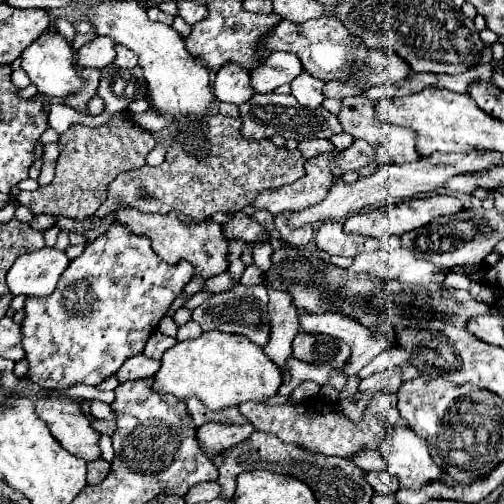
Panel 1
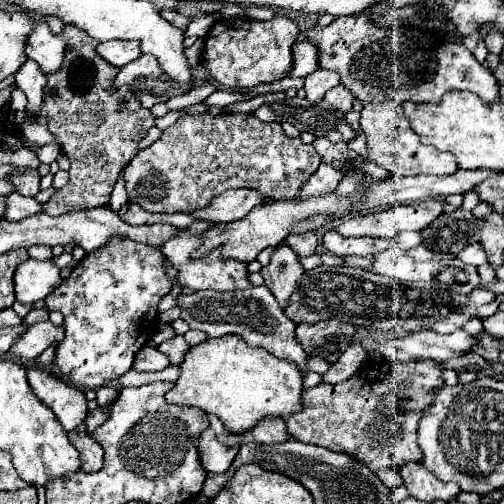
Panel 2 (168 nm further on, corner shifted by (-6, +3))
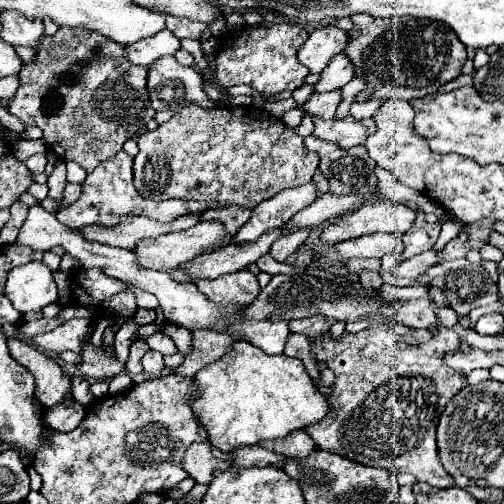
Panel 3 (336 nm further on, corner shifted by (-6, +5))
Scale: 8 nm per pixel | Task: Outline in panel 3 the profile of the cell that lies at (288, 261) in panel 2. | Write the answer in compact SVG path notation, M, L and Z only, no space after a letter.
M298 229L294 233L288 233L280 239L276 239L272 243L272 249L270 249L270 255L276 259L276 261L286 261L292 253L296 253L296 249L306 241L308 237L308 231L306 229Z

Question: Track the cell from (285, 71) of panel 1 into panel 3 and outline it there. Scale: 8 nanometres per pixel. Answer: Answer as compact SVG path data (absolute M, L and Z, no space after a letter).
M322 27L310 33L306 43L298 49L298 59L310 73L322 73L334 55L342 53L346 45L346 31L338 27Z

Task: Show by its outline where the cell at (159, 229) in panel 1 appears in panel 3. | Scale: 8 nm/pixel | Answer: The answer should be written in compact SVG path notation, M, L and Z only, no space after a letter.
M240 269L228 275L222 275L214 281L210 279L198 279L198 289L208 295L216 303L238 303L238 305L250 305L254 297L260 293L260 285L256 281L256 275L248 269Z

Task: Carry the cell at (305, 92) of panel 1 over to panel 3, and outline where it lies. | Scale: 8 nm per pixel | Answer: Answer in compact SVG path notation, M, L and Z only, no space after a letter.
M340 53L320 73L320 81L314 85L314 93L326 93L326 91L342 89L352 79L354 79L354 67L352 67L350 59Z

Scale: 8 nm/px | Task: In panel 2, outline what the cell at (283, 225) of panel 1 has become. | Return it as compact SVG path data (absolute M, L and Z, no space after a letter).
M308 231L306 235L288 235L286 243L296 251L298 257L308 257L316 253L316 235Z

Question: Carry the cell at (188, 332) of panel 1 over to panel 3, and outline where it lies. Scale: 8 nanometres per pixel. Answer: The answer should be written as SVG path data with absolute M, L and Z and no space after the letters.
M192 331L192 351L184 357L184 363L178 369L172 369L170 373L182 375L182 377L192 377L198 369L204 365L216 361L226 353L226 349L232 347L236 339L226 333L212 333L212 331Z

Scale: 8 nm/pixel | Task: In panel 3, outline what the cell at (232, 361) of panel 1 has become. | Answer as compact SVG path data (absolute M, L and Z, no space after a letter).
M236 341L226 355L200 369L194 375L194 385L196 393L190 399L190 407L206 427L210 443L222 451L232 451L242 445L254 445L260 439L286 437L296 429L320 421L328 413L326 397L314 387L300 359L286 355L268 355L246 341Z

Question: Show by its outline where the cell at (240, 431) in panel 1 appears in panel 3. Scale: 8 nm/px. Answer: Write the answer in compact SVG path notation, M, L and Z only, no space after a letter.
M202 441L202 443L194 443L190 445L190 449L186 449L182 467L184 471L196 481L196 483L210 483L214 477L216 469L228 469L232 465L232 461L220 461L212 455L212 445L210 441Z

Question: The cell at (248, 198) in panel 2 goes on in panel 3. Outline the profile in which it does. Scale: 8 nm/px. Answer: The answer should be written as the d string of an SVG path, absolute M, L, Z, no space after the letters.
M124 151L116 153L116 157L100 163L82 183L84 191L76 203L60 211L56 217L60 223L80 229L84 225L116 225L120 215L146 215L160 223L174 221L186 213L204 213L210 207L202 201L182 201L182 199L168 199L168 201L152 201L138 195L132 185L132 157Z

